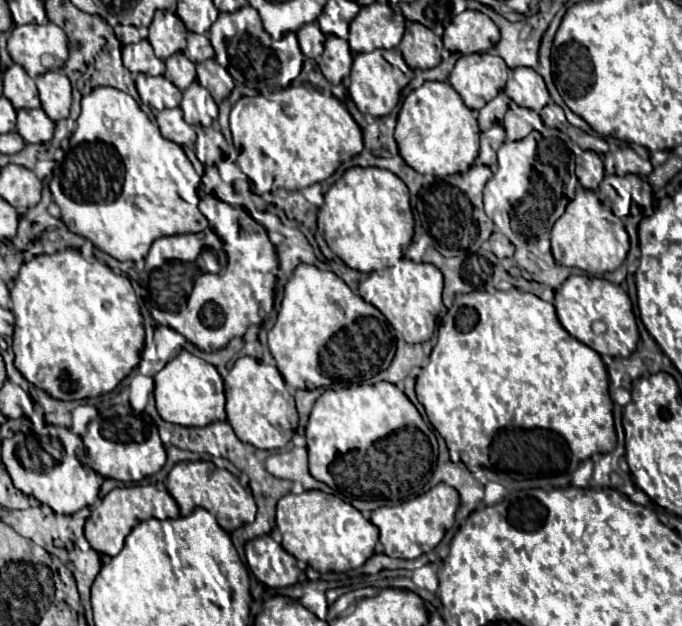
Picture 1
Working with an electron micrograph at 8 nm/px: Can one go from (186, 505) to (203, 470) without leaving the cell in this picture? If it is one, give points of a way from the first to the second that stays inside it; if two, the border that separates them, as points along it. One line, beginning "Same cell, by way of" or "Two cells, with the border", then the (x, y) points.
Same cell, by way of (185, 498)

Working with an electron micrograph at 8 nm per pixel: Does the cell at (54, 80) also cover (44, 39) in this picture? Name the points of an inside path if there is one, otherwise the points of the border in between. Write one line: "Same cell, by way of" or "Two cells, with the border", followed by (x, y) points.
Two cells, with the border (35, 78), (41, 76), (43, 73), (49, 72), (50, 70), (62, 69)

